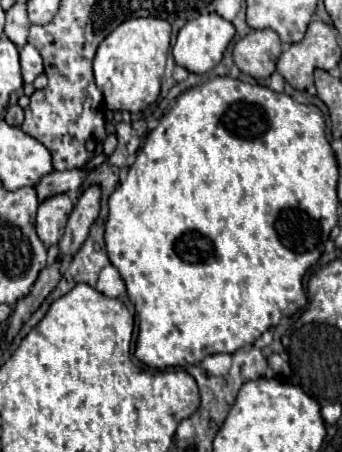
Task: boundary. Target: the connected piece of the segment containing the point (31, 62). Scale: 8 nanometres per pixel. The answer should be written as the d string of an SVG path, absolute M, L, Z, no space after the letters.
M26 44L20 48L20 66L22 66L22 78L26 84L32 84L34 78L44 72L42 56L32 44Z

